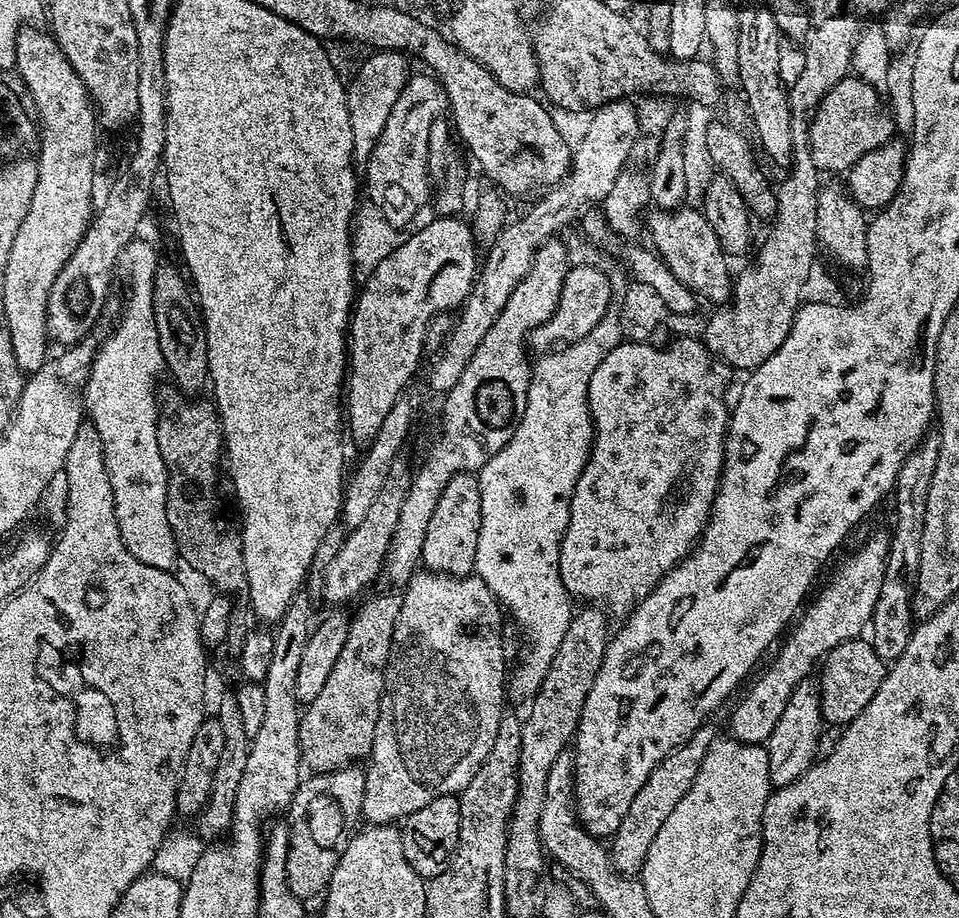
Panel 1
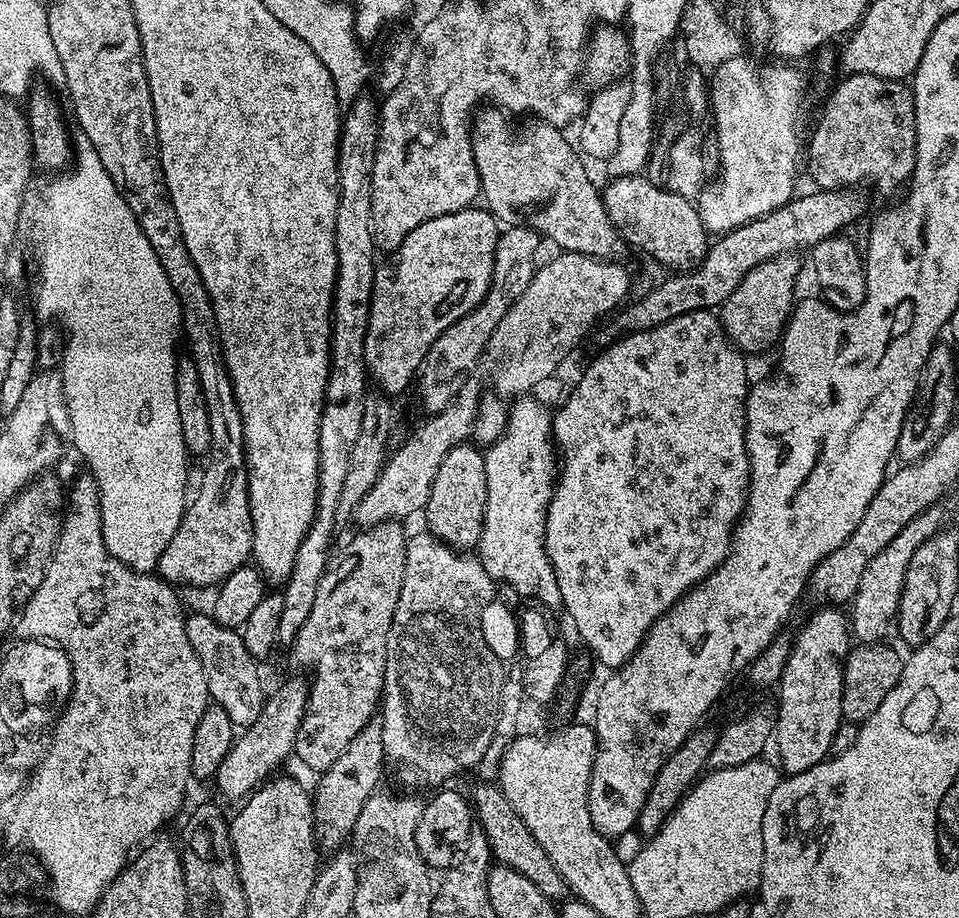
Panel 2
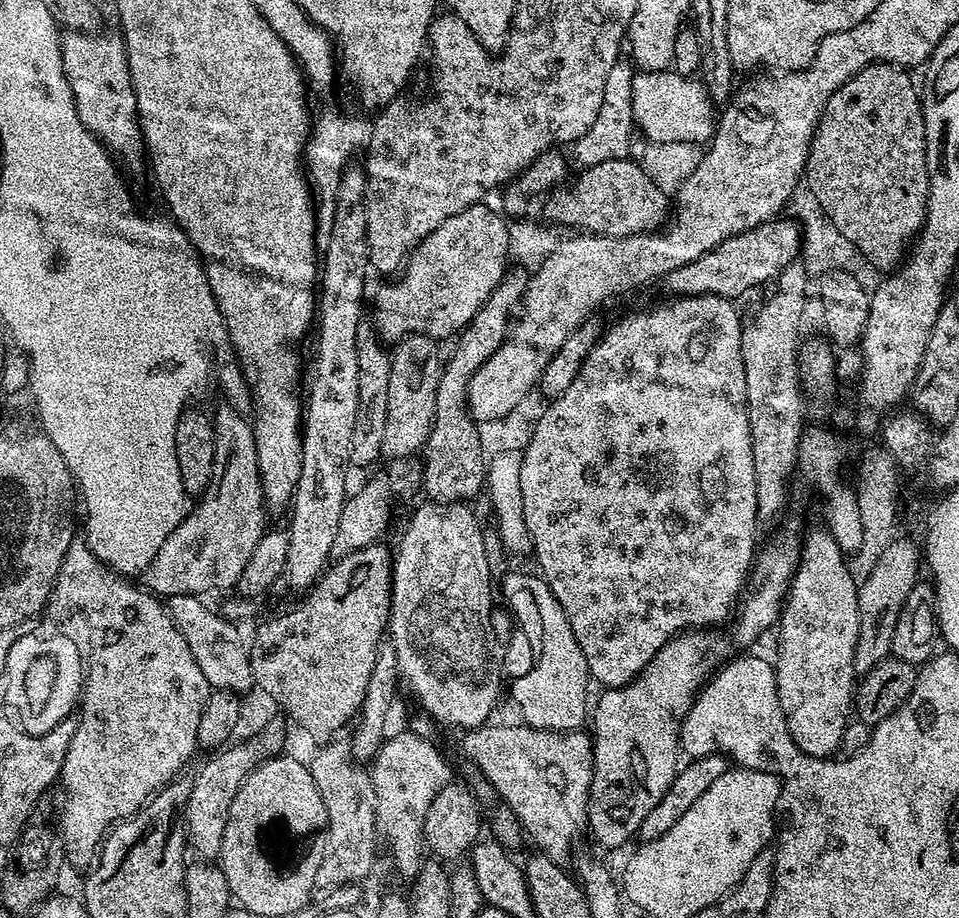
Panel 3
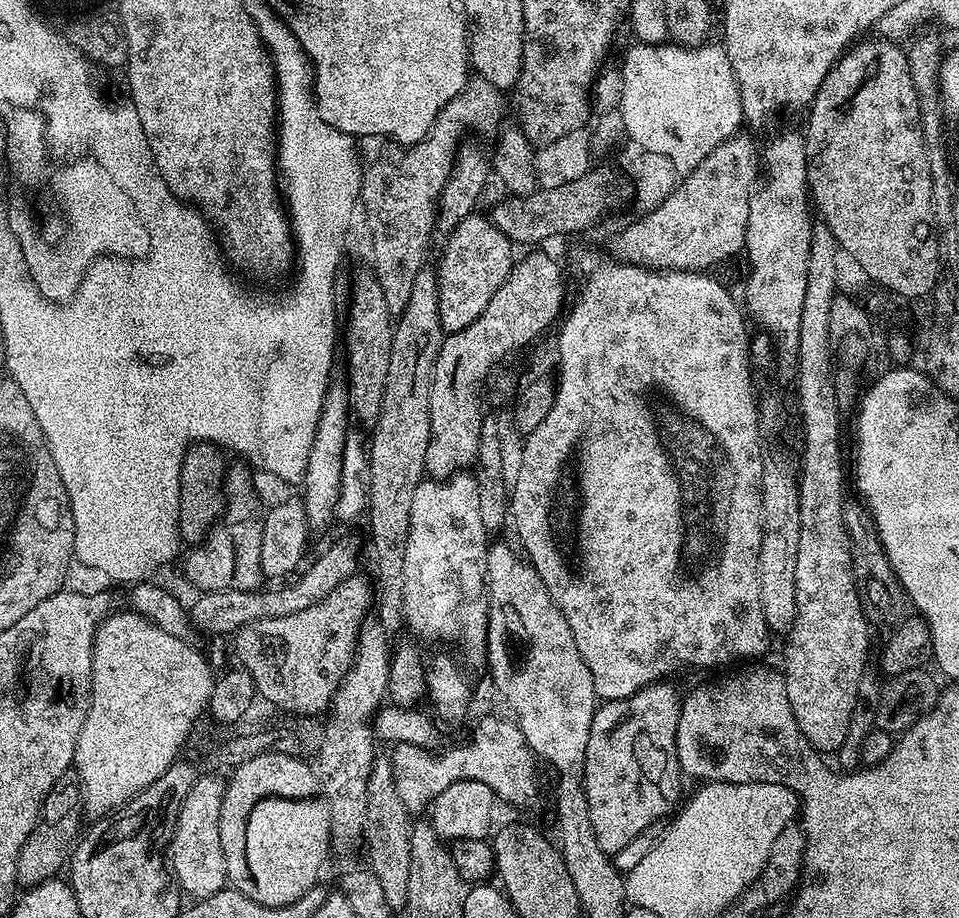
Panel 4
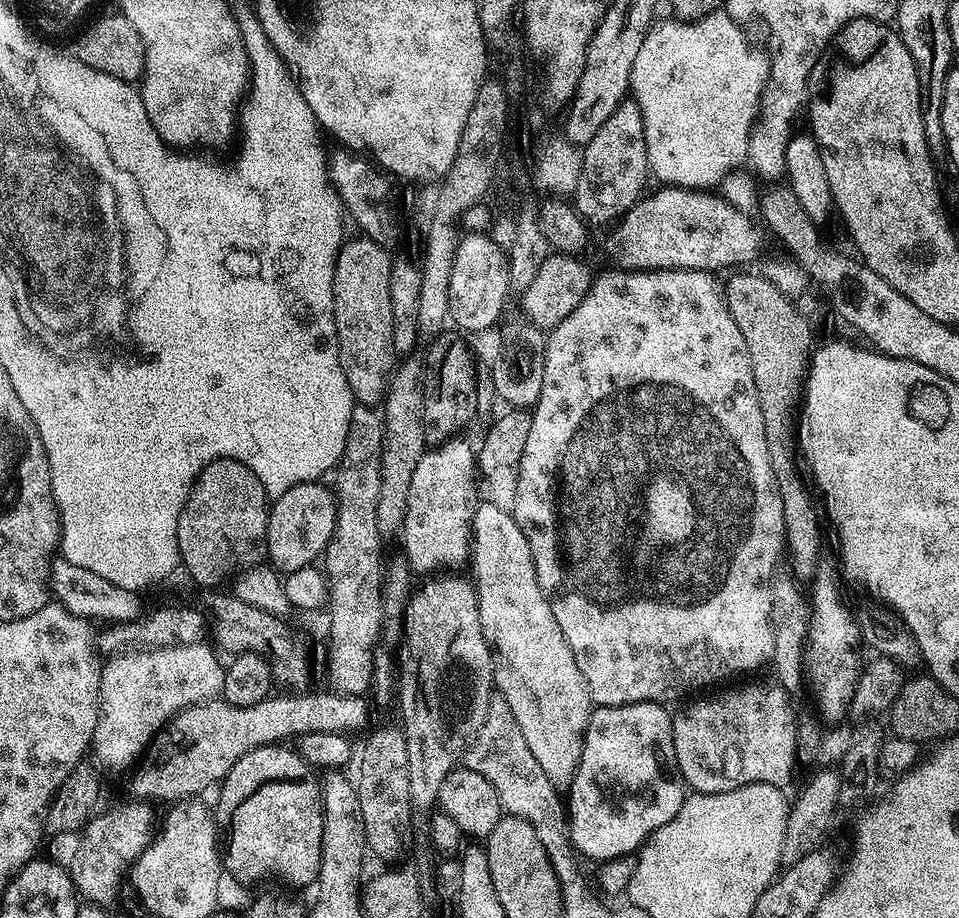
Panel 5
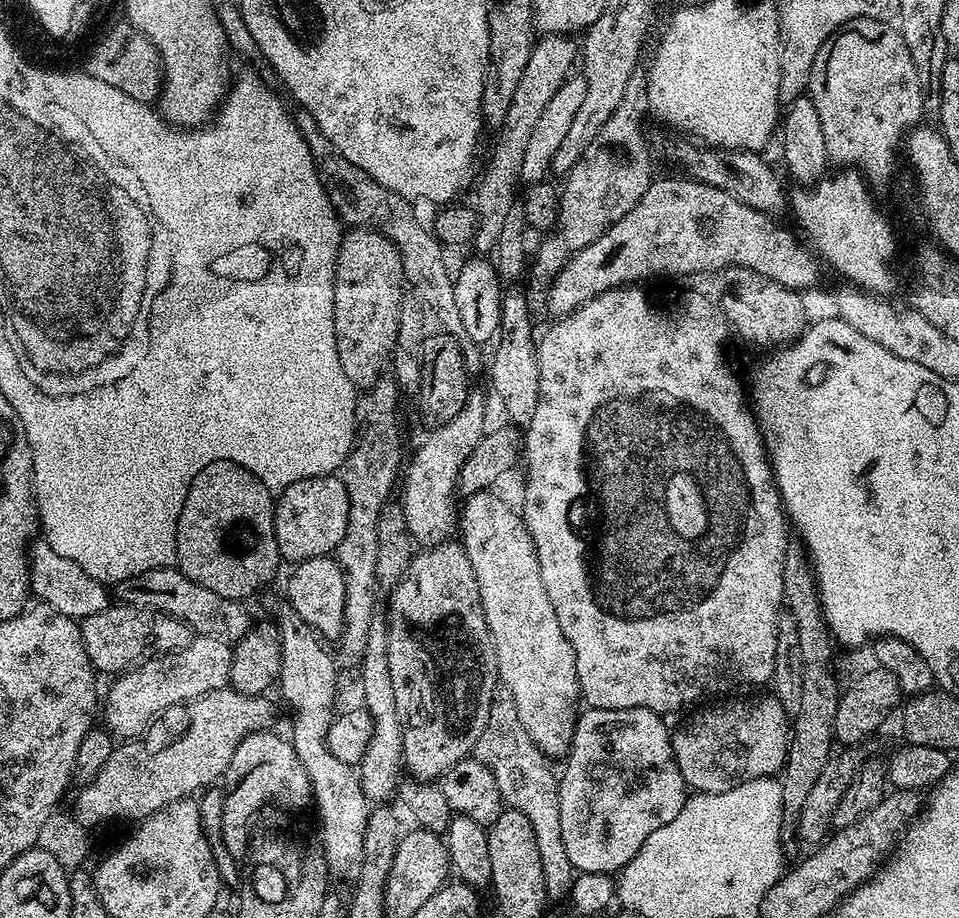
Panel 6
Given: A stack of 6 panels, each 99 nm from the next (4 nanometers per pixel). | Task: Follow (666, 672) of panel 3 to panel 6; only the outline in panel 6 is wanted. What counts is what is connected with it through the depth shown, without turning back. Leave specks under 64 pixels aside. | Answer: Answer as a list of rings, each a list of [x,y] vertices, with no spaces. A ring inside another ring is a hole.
[[[588,708],[579,713],[572,747],[563,761],[564,773],[561,771],[558,776],[562,846],[566,846],[566,858],[570,858],[577,873],[619,873],[642,850],[642,842],[654,830],[678,818],[678,810],[682,810],[686,799],[686,785],[674,758],[670,728],[660,720],[661,713],[648,708]]]

